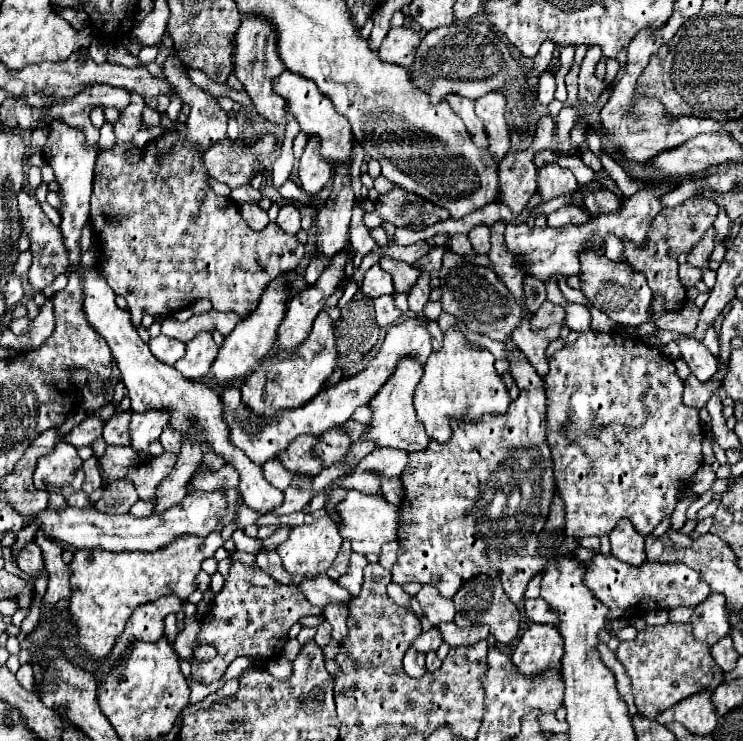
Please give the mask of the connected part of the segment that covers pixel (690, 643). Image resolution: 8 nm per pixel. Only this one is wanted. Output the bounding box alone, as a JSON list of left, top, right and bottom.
[616,626,720,720]

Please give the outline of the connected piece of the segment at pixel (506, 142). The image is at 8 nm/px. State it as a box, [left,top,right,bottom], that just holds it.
[476,92,510,158]

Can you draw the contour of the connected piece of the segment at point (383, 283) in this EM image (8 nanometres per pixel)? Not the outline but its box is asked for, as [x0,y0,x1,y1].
[360,263,394,299]

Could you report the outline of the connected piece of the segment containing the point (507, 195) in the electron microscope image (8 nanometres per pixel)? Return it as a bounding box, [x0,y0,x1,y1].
[500,148,536,214]

